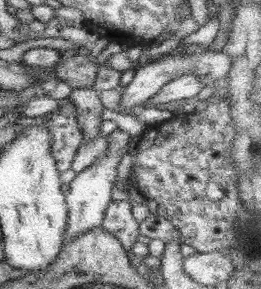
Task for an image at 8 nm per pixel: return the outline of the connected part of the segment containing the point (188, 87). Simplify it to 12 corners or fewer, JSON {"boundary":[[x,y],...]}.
{"boundary":[[185,74],[162,86],[150,106],[193,101],[204,86],[195,74]]}

